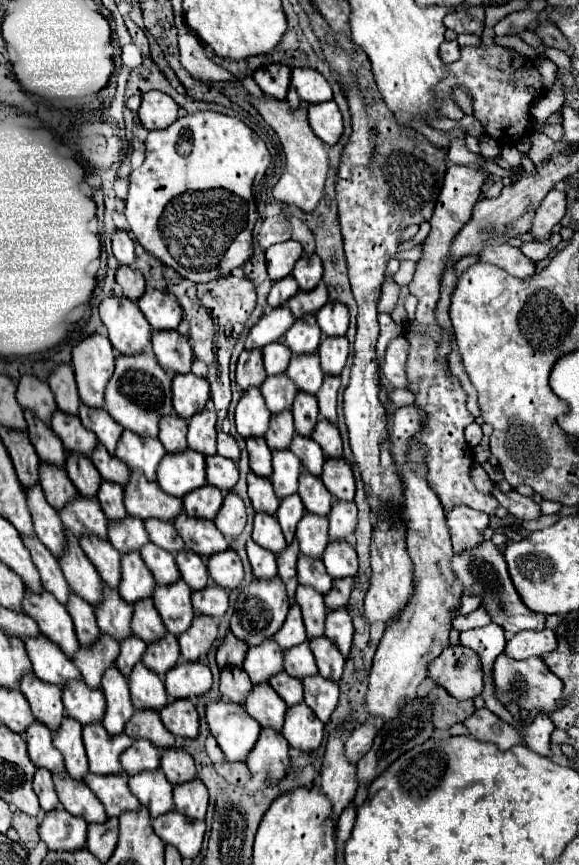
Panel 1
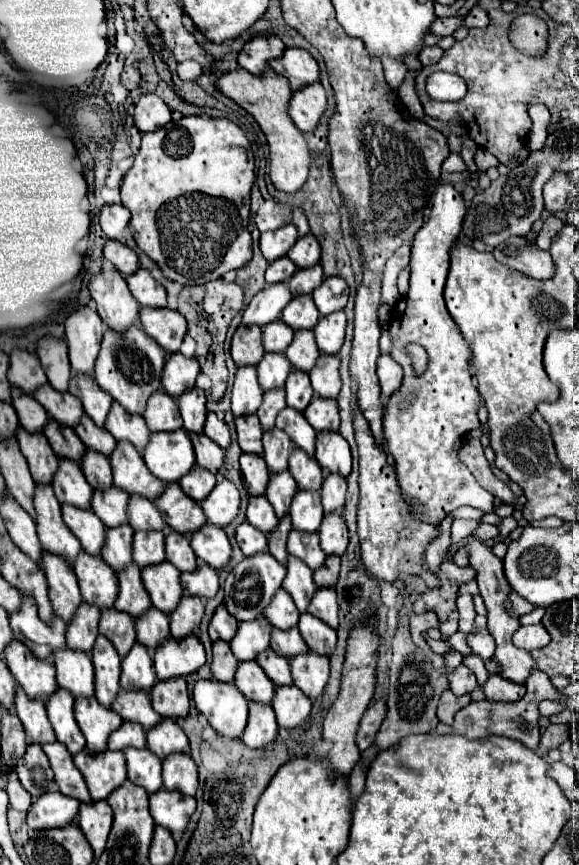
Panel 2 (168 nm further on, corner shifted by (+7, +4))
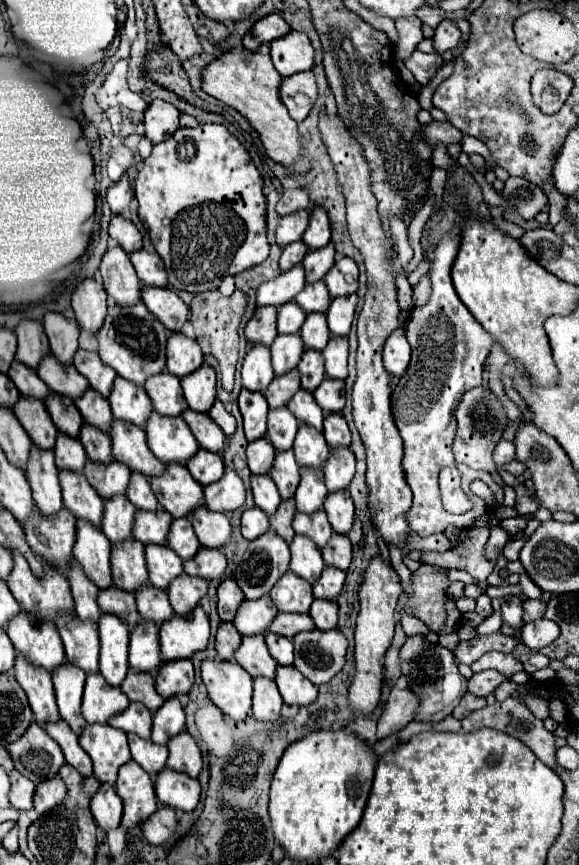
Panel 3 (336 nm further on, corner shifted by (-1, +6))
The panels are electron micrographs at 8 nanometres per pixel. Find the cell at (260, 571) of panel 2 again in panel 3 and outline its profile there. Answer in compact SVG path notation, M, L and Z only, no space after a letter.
M270 529L266 535L250 541L244 561L238 565L234 577L246 599L260 599L270 593L276 581L288 571L288 545Z

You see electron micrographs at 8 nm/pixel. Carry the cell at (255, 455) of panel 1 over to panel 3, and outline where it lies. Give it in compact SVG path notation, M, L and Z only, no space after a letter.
M242 391L238 397L238 407L244 417L244 431L248 441L256 441L266 437L266 415L268 415L268 403L264 395Z

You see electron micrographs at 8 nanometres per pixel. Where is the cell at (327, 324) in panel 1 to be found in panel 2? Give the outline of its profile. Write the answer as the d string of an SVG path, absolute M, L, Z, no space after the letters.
M326 277L318 289L312 293L320 315L330 315L346 307L348 285L342 277Z

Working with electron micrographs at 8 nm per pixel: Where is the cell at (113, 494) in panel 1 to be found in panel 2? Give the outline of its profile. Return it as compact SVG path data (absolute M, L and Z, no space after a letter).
M86 449L86 457L82 457L82 471L86 475L86 481L94 489L106 489L112 483L112 471L108 457L102 457L102 453L94 453L94 449Z

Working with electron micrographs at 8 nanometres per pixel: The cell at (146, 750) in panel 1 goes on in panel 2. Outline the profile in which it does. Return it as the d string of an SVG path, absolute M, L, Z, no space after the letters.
M124 721L122 729L116 729L114 733L110 733L108 747L114 749L114 751L122 751L124 747L142 749L142 747L146 747L146 731L138 723Z

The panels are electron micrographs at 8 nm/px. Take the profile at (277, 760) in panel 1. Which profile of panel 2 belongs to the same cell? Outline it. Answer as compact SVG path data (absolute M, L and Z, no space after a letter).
M250 701L250 713L248 713L248 725L242 733L242 741L252 747L266 747L274 741L278 731L276 715L272 705L258 705L258 701Z

